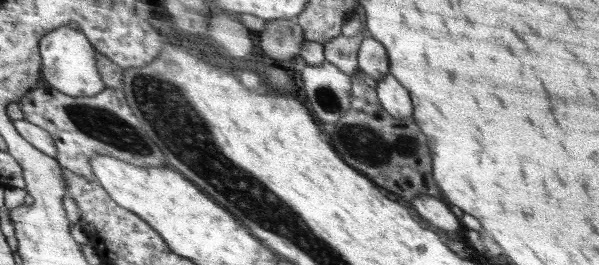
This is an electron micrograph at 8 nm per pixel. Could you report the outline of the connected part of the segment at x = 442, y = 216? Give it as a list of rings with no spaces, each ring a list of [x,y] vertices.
[[[416,197],[416,201],[412,201],[412,207],[418,216],[438,230],[444,229],[446,232],[458,234],[456,229],[460,229],[460,232],[464,232],[462,222],[456,218],[445,201],[434,197]]]

